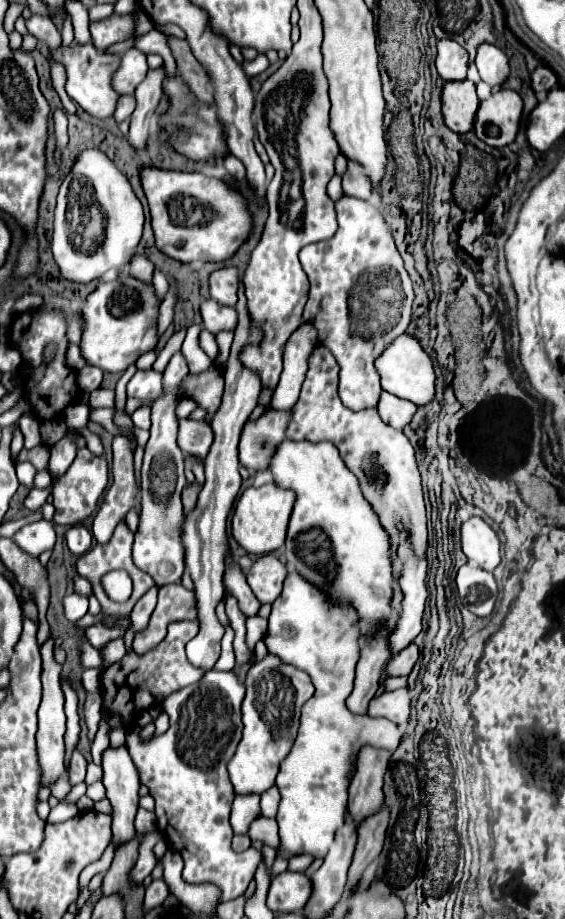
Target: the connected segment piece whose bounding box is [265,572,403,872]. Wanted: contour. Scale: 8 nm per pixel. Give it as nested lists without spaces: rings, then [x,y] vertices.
[[[297,572],[287,574],[281,596],[271,604],[269,630],[265,634],[267,650],[277,654],[285,664],[311,672],[315,686],[313,698],[305,702],[301,710],[297,742],[281,762],[275,780],[281,794],[277,810],[281,836],[279,854],[287,860],[295,856],[288,861],[288,870],[292,872],[305,872],[314,858],[327,856],[335,832],[345,820],[349,774],[355,768],[359,750],[369,744],[393,752],[403,736],[393,722],[371,718],[367,714],[359,716],[345,706],[345,700],[353,690],[361,630],[355,608],[349,608],[349,604],[329,606],[329,600],[325,600],[309,580],[301,580]]]

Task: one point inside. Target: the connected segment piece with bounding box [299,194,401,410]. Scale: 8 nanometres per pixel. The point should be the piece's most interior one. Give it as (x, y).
(363, 241)

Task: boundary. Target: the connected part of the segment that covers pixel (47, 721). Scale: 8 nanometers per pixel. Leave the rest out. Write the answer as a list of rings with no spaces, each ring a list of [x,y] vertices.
[[[49,638],[41,646],[41,658],[43,658],[43,700],[39,706],[39,730],[37,730],[37,760],[41,768],[41,786],[51,788],[53,780],[59,780],[65,774],[65,712],[63,712],[63,690],[59,684],[59,672],[61,664],[53,660],[53,638]]]

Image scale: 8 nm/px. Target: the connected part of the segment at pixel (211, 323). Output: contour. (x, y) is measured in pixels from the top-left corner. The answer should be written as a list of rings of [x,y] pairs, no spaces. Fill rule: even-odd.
[[[213,298],[203,300],[199,306],[199,312],[203,318],[203,326],[213,334],[217,334],[219,330],[235,330],[235,326],[237,326],[235,308],[221,306]]]

